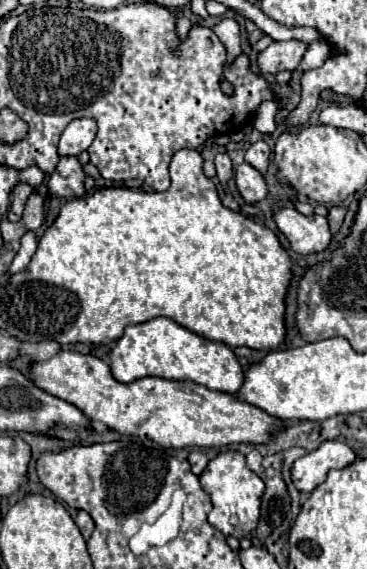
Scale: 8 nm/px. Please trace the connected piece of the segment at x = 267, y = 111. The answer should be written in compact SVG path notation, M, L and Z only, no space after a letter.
M266 100L260 104L260 108L256 110L254 118L252 118L252 126L260 132L274 132L276 130L276 122L274 122L274 116L278 112L278 102L276 100Z

